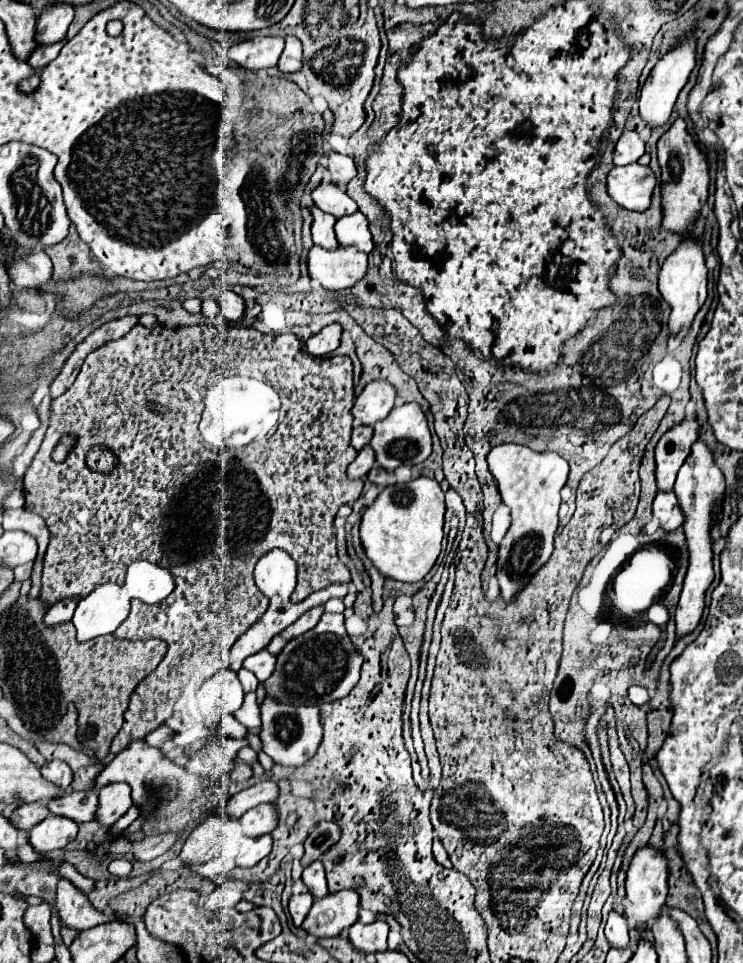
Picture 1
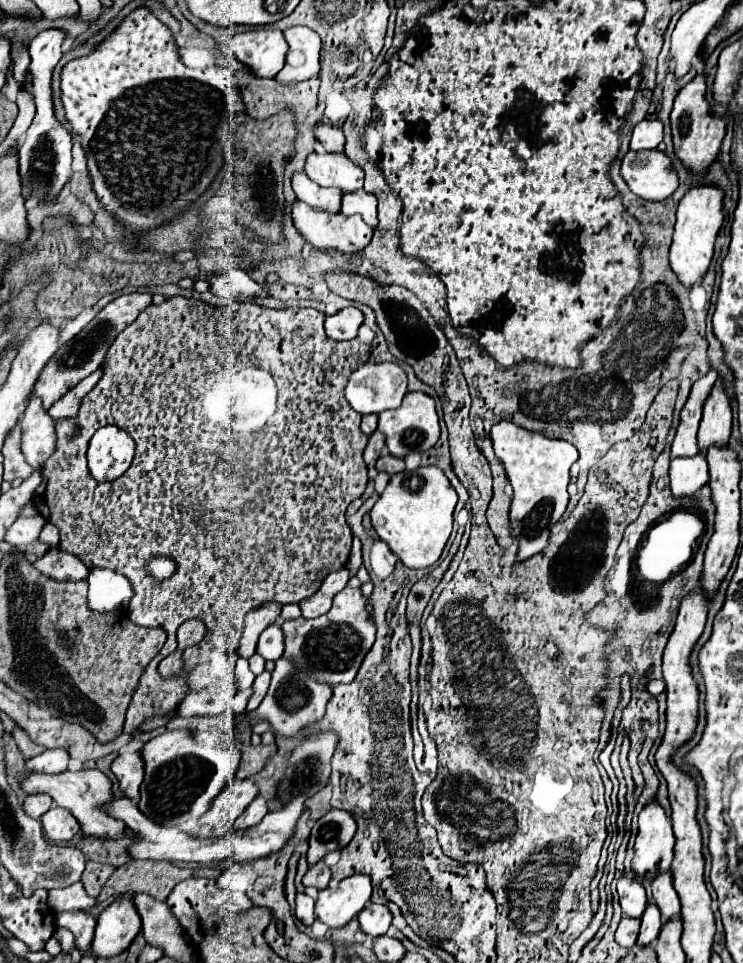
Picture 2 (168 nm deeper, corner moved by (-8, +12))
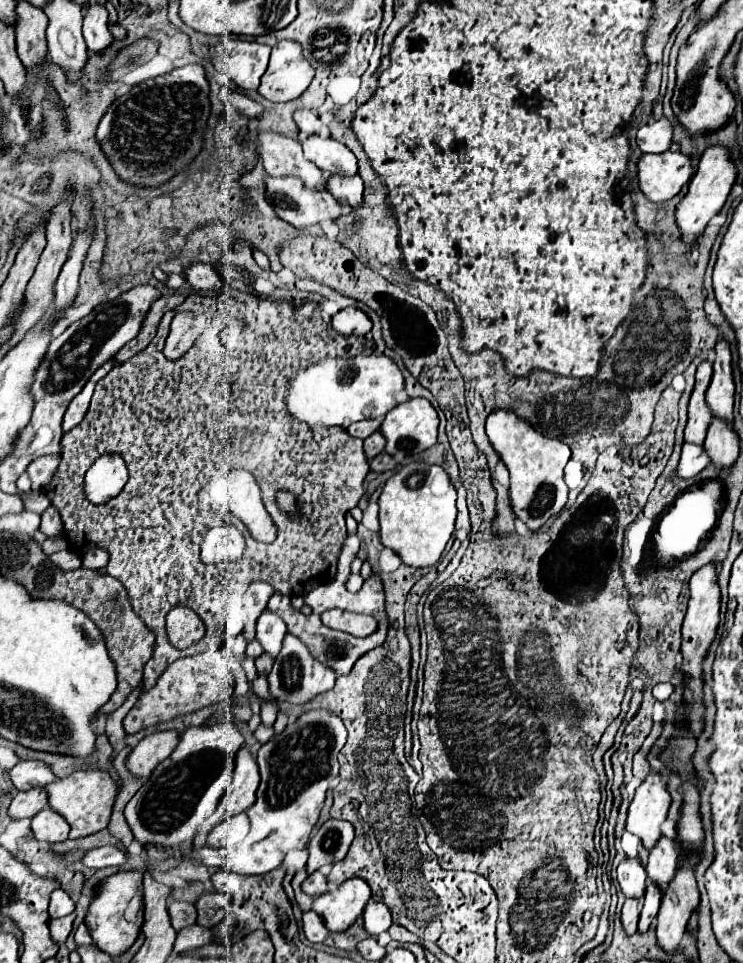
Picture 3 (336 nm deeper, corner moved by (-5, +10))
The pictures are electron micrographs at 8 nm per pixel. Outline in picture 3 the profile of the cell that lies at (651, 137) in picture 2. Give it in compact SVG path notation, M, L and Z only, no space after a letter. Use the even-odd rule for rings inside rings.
M665 117L643 125L637 133L637 145L643 153L663 153L671 145L673 125Z

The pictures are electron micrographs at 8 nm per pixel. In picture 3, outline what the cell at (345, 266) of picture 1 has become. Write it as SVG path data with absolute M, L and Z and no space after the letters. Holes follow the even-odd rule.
M267 177L265 179L265 185L267 185L267 195L265 197L267 197L269 205L275 209L275 213L283 221L295 225L297 229L305 229L305 227L311 227L311 225L319 225L325 219L339 219L339 217L349 215L353 211L349 205L339 205L329 191L305 189L303 183L299 179L293 179L293 177L287 177L287 179Z

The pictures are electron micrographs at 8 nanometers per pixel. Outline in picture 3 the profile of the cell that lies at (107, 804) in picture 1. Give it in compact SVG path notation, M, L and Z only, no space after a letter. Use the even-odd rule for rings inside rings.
M159 731L141 739L127 755L127 769L137 779L149 779L151 771L171 755L177 745L177 731Z

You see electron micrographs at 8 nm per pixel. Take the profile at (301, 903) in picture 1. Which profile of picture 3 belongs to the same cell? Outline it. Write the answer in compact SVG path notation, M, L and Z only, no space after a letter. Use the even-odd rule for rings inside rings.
M305 911L303 913L303 931L305 931L305 937L311 943L321 943L329 935L329 931L325 929L321 917L315 911Z

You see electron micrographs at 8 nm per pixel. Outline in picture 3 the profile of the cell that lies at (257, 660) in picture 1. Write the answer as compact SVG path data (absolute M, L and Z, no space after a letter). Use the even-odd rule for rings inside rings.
M265 611L259 617L259 621L257 621L257 641L263 645L265 653L269 653L271 657L277 657L285 635L287 635L287 627L281 621L281 617L277 617L271 611Z

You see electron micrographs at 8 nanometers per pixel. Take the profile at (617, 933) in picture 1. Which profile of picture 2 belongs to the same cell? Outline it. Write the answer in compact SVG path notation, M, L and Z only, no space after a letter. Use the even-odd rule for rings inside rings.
M622 877L618 881L618 895L620 895L620 905L626 915L640 917L646 909L646 891L642 887L640 879L626 879Z

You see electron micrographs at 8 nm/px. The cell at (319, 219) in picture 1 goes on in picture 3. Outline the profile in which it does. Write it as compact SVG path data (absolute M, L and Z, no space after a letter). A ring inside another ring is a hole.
M259 133L255 137L261 165L269 177L297 177L305 181L307 189L327 191L325 175L313 163L303 157L301 145L285 135L277 133Z

